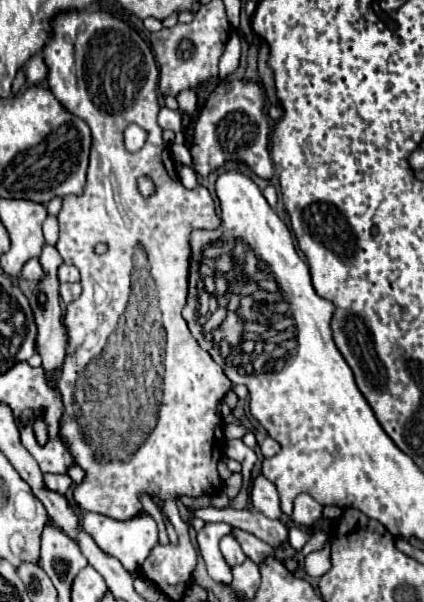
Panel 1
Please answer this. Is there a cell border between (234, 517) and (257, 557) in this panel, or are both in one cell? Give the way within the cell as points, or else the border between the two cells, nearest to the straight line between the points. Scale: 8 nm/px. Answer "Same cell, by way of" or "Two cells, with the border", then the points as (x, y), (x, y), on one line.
Two cells, with the border (234, 529), (239, 528), (239, 530), (249, 532), (249, 534), (253, 534), (259, 540), (263, 540), (263, 542), (273, 546), (274, 549)

